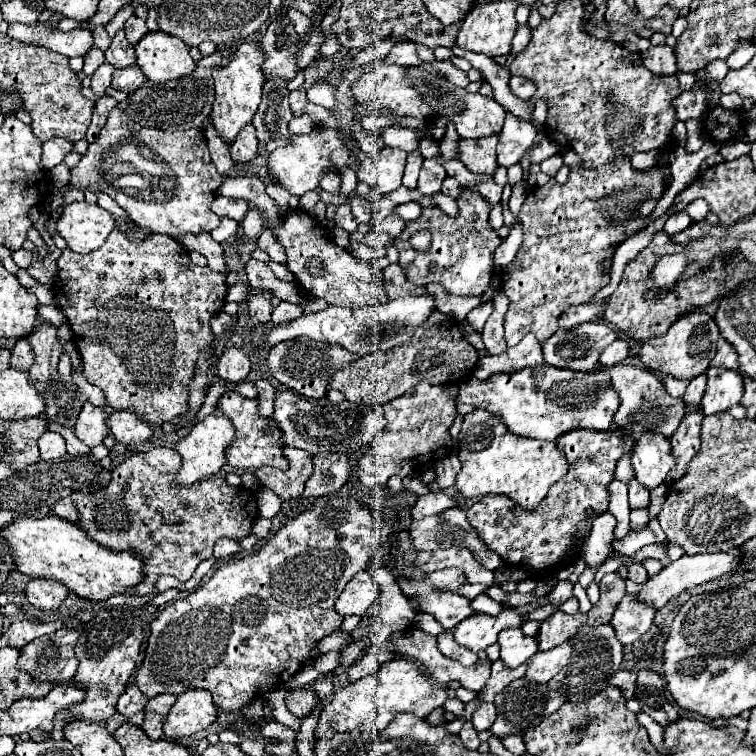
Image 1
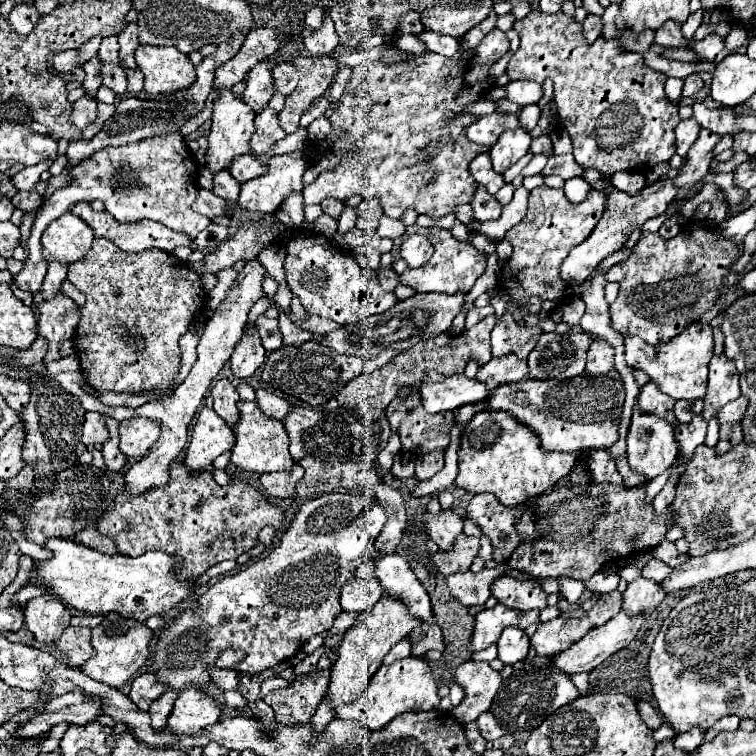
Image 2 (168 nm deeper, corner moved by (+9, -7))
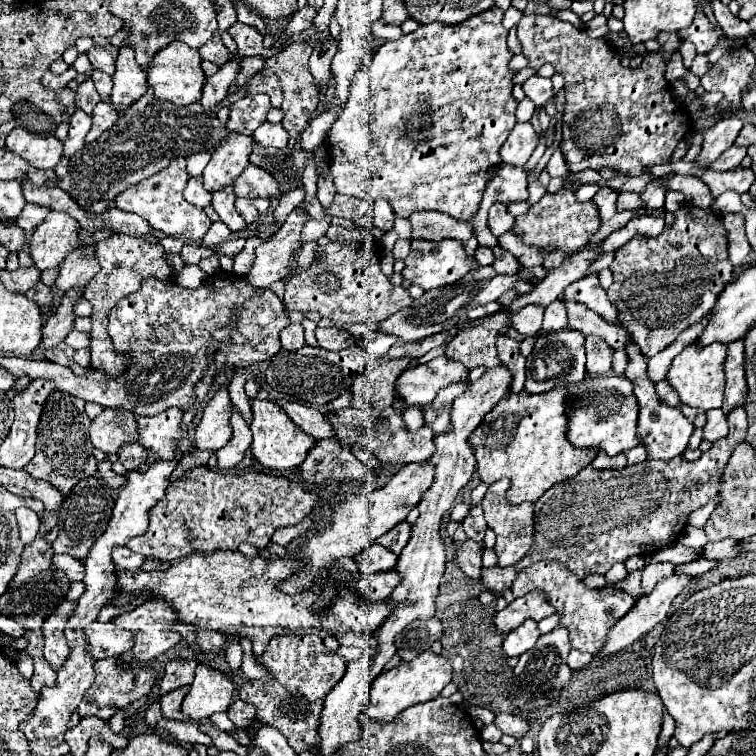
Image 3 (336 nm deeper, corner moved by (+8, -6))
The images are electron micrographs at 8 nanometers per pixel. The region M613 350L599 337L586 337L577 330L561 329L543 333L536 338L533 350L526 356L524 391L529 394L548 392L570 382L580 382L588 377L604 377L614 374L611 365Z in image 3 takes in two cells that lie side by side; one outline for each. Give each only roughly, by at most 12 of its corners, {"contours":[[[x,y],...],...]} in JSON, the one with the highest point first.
{"contours":[[[570,328],[538,336],[524,391],[587,376],[585,340]],[[586,337],[586,375],[614,374],[613,350],[599,337]]]}

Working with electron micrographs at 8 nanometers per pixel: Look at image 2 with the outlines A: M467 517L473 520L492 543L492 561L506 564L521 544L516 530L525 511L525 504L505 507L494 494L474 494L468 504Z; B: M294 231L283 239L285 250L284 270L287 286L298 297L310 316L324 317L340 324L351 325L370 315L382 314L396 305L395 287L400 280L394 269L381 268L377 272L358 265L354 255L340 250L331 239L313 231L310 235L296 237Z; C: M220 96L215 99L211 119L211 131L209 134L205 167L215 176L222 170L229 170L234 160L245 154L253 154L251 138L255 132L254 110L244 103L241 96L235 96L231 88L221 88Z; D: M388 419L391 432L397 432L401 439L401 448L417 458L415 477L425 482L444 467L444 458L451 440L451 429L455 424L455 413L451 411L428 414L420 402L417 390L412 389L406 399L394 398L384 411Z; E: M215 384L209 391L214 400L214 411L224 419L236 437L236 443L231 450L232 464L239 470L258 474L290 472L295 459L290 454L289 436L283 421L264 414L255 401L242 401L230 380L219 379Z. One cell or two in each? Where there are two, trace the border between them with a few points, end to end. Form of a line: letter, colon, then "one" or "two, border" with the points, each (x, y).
A: one
B: two, border (377, 272), (378, 284), (384, 290), (393, 292)
C: one
D: two, border (445, 449), (435, 448), (421, 454), (417, 458)
E: two, border (241, 400), (236, 404), (239, 410), (239, 418), (234, 425), (234, 430)

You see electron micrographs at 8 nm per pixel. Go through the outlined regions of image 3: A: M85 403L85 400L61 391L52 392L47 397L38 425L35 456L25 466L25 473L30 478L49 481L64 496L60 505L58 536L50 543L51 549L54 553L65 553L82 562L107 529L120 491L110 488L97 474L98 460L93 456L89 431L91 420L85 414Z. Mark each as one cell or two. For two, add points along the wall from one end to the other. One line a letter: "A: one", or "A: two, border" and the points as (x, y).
A: two, border (96, 474), (89, 474), (83, 477), (64, 497)

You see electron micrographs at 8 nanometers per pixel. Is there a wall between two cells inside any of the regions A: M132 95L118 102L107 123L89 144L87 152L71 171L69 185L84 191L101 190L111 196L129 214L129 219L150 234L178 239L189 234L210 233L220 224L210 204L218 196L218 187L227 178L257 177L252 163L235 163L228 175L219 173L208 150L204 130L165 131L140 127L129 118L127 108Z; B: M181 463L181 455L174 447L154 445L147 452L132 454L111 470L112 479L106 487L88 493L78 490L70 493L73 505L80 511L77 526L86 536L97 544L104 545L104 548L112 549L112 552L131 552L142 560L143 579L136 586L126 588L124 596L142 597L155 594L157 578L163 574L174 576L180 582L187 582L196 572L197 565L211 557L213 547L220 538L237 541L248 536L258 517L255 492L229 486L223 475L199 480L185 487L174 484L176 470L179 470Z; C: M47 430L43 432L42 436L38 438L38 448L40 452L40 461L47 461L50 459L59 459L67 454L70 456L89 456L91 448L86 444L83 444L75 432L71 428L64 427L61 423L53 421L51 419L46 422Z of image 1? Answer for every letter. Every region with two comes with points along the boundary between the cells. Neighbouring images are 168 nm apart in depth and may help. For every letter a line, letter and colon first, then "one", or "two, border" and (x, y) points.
A: one
B: one
C: two, border (47, 429), (56, 431), (65, 439), (64, 448), (66, 452)

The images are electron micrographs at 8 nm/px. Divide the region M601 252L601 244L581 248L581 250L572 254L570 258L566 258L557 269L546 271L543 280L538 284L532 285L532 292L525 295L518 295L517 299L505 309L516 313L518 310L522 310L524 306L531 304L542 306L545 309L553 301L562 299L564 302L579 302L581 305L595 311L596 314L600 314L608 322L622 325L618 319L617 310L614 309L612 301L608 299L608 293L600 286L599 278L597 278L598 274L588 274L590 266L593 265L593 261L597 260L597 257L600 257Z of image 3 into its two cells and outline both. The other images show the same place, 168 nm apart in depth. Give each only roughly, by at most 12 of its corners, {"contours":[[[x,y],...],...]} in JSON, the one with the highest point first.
{"contours":[[[601,244],[585,246],[557,269],[546,271],[532,292],[518,295],[505,309],[543,309],[562,299],[572,282],[588,276]],[[597,273],[572,282],[562,301],[579,302],[622,325]]]}

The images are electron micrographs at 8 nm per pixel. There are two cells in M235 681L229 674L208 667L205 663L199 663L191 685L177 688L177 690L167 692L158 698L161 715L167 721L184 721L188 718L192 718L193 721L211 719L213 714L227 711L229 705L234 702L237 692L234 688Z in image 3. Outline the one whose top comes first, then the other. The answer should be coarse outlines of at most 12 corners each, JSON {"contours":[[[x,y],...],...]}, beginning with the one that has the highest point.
{"contours":[[[199,663],[182,701],[197,721],[227,711],[236,697],[229,674]],[[189,685],[158,698],[167,721],[186,719],[181,705]]]}

